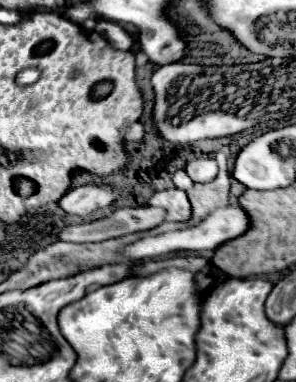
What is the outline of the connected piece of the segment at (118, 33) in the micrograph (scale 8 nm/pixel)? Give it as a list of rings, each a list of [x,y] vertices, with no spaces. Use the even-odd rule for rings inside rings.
[[[99,20],[93,28],[95,32],[103,34],[107,38],[107,42],[113,46],[113,48],[119,48],[119,50],[129,50],[131,44],[133,44],[133,38],[121,28],[117,26],[115,22],[107,22],[107,20]]]

